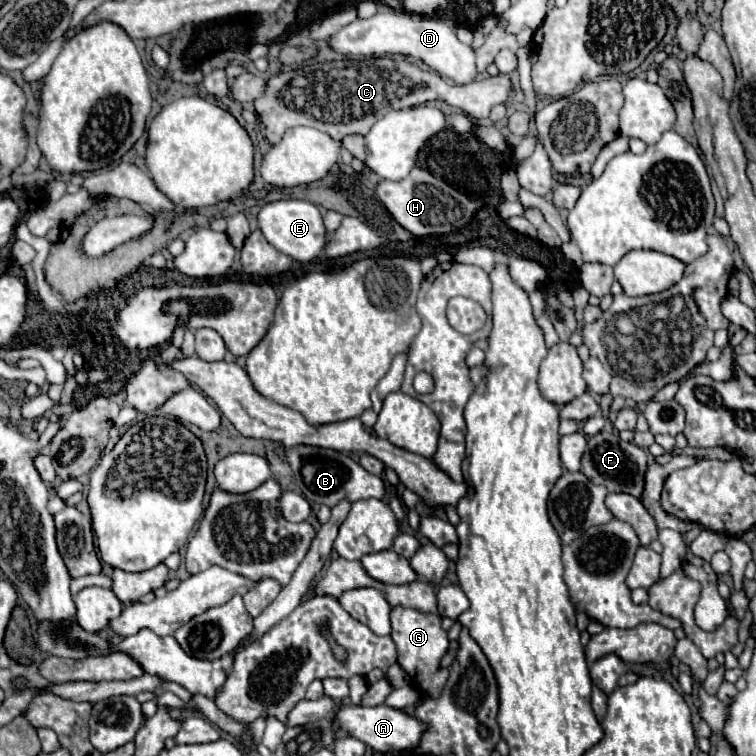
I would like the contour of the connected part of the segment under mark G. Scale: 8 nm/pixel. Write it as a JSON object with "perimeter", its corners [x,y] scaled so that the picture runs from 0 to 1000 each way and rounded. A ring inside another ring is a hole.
{"perimeter":[[[521,803],[516,811],[516,824],[519,824],[519,848],[524,851],[526,858],[526,872],[524,877],[537,888],[542,896],[545,906],[558,914],[563,925],[577,925],[582,914],[587,911],[587,903],[593,901],[593,885],[582,882],[582,872],[593,861],[593,840],[585,832],[582,816],[579,813],[561,813],[558,808],[550,806],[537,806],[537,803]]]}

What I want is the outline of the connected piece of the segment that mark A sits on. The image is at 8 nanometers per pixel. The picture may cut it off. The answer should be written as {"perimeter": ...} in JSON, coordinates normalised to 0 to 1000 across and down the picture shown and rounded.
{"perimeter":[[[452,933],[442,948],[442,959],[452,962],[466,975],[481,980],[500,996],[529,996],[534,991],[550,991],[556,985],[556,972],[561,972],[561,956],[556,956],[556,951],[513,933]]]}

